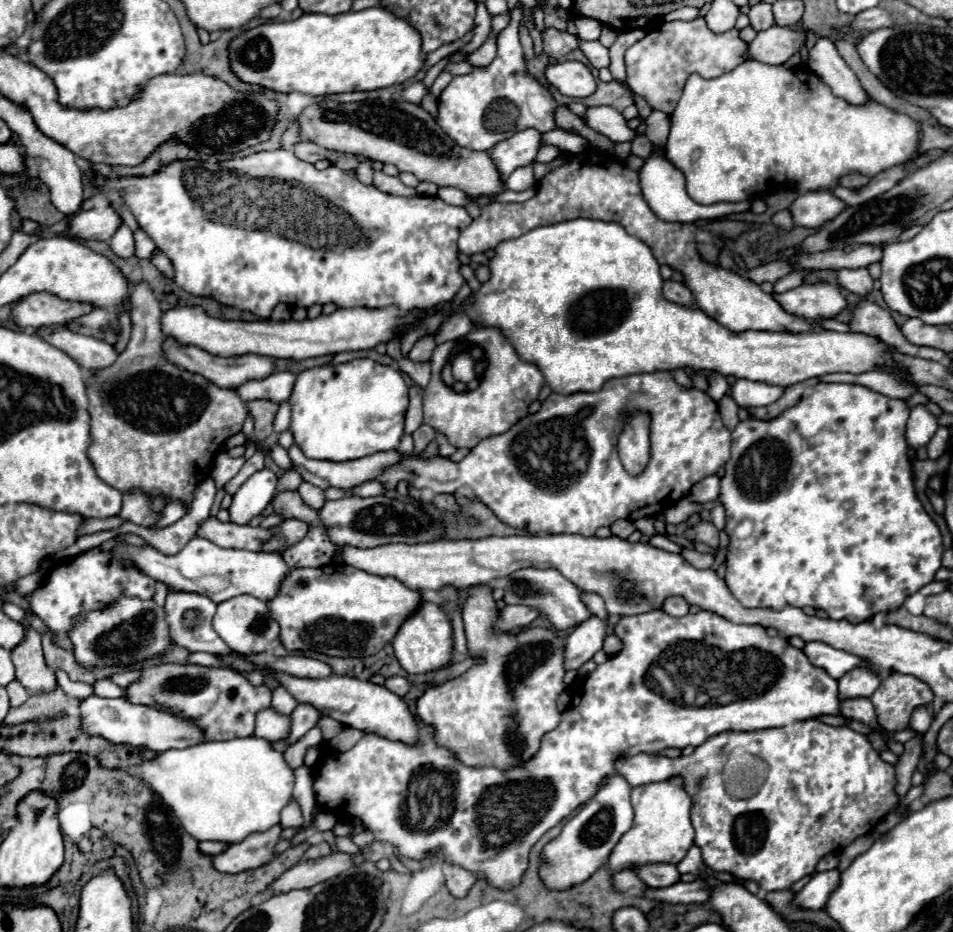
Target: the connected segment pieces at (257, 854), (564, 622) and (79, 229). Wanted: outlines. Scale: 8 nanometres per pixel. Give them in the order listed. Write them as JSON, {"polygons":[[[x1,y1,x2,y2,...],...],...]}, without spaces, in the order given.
{"polygons":[[[280,825,264,833,252,833,242,843,230,845,226,853,214,857,214,867,222,873,242,873,270,863,276,857,274,847,280,841,280,833,282,833]],[[518,569,516,573,512,573,506,583,504,583,506,595,504,601,508,605,530,605,534,609,538,609,540,613,548,615,548,619,552,621,552,625,560,631,580,625,582,621,586,621,590,617,586,605,580,599,580,589,576,585,572,585,560,571,556,569]],[[104,207,100,211,80,211,68,219,66,237,70,239,94,239,108,241,120,225,120,215,112,207]]]}

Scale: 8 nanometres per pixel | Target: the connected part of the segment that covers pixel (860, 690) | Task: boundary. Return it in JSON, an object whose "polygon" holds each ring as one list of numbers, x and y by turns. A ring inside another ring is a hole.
{"polygon":[[866,663,860,665,852,671,848,671,842,679,838,679,838,687,840,687,840,699,846,697,870,697,878,685,880,685,880,675]]}

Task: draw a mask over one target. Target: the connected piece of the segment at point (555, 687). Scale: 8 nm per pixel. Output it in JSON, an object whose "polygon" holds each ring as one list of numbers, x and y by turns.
{"polygon":[[472,585,468,587,468,595,462,607,462,619,466,629,466,645,468,655,482,659,482,663,474,663,466,673,460,677,440,685,430,687,418,697,416,703,416,717,424,725,434,727,434,741,448,749,460,763,468,767,498,767,508,771,510,767,524,765,530,761,542,743,542,737,556,729,560,723,560,711,556,701,560,693,566,689,564,685,564,639,546,627,526,627,522,631,510,633,496,633,494,623,500,617,500,609,492,597,492,587,488,585]]}

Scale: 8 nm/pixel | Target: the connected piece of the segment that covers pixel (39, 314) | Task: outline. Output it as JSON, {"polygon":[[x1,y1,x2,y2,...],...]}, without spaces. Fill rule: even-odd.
{"polygon":[[40,291,40,293,30,293,28,297,24,297,20,305,14,309,12,317,22,329,24,327,40,329,44,325,70,323,82,315,88,315,90,311,94,311,92,303,66,301,54,293]]}

